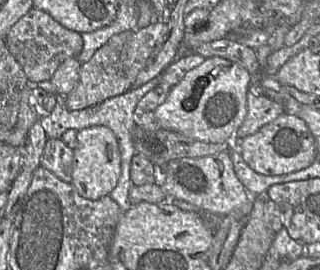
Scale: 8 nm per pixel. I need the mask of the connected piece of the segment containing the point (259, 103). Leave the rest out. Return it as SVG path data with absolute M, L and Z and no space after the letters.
M251 84L247 93L247 113L236 130L234 140L242 140L256 133L261 127L275 120L284 112L281 104L261 90L261 84Z

